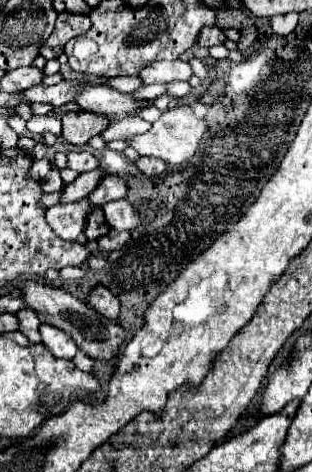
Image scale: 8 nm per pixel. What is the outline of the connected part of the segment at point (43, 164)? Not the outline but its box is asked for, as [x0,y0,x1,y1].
[27,158,51,180]

